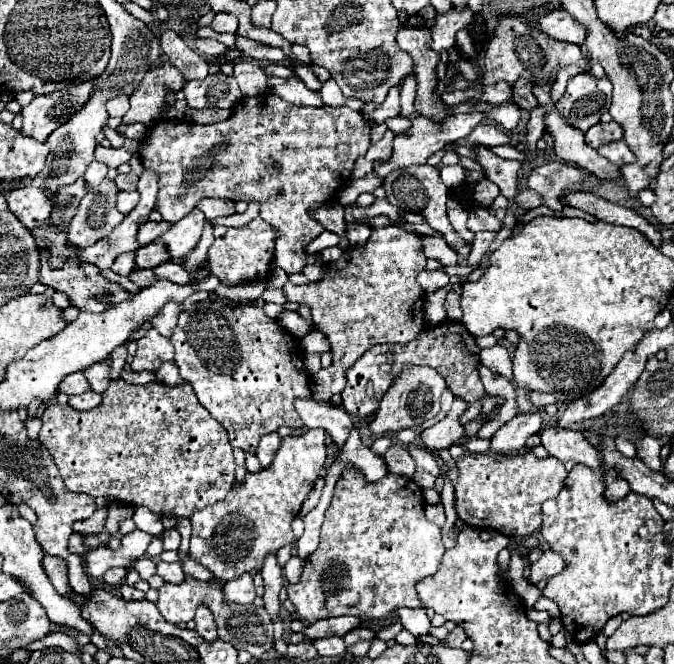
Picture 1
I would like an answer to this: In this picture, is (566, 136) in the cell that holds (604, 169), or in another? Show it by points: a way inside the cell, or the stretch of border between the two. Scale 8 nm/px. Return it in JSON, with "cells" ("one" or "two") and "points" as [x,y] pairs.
{"cells":"one","points":[[583,154]]}

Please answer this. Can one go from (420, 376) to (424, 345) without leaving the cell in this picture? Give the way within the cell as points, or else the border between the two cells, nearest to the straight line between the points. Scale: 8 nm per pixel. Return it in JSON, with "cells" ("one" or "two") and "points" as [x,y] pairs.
{"cells":"two","points":[[376,413],[378,412],[380,401],[386,395],[387,390],[390,389],[406,367],[412,365],[431,367],[445,379],[447,387]]}

